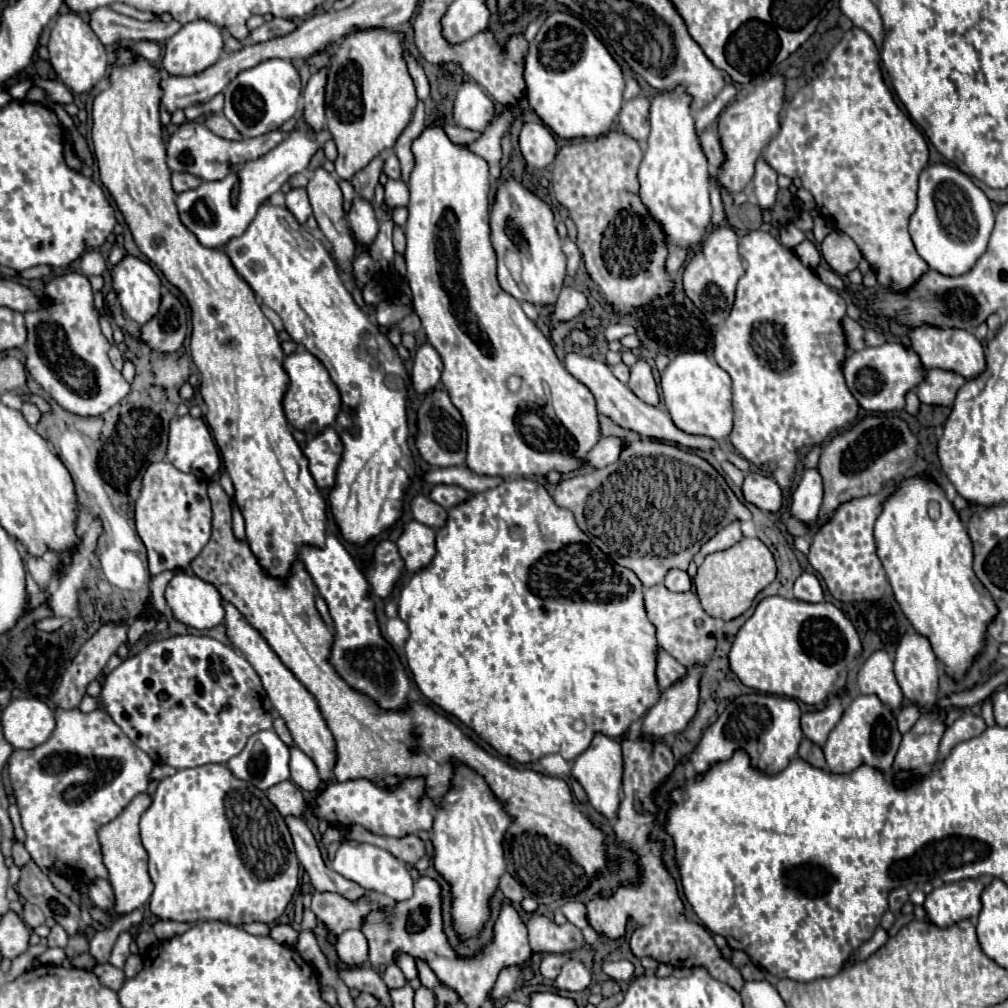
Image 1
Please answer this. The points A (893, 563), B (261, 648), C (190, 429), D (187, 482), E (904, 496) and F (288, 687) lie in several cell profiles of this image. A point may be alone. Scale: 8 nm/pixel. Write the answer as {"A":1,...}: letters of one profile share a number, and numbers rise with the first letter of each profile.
{"A":1,"B":2,"C":3,"D":4,"E":1,"F":2}

